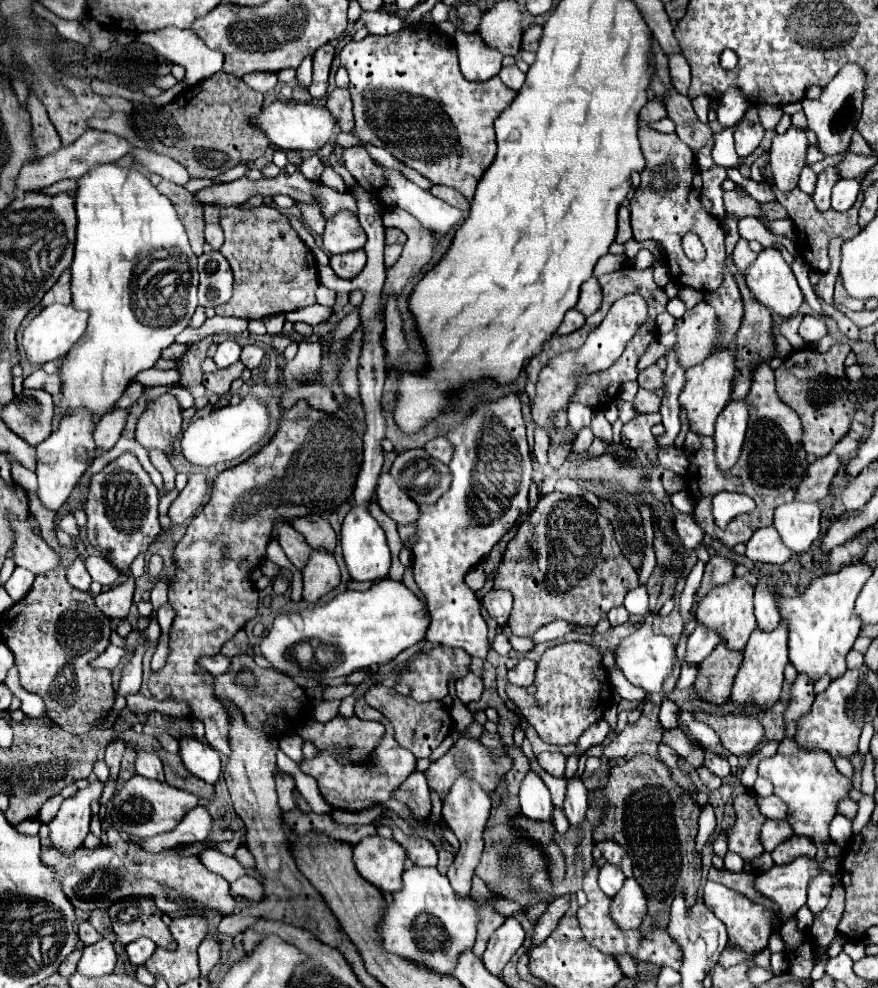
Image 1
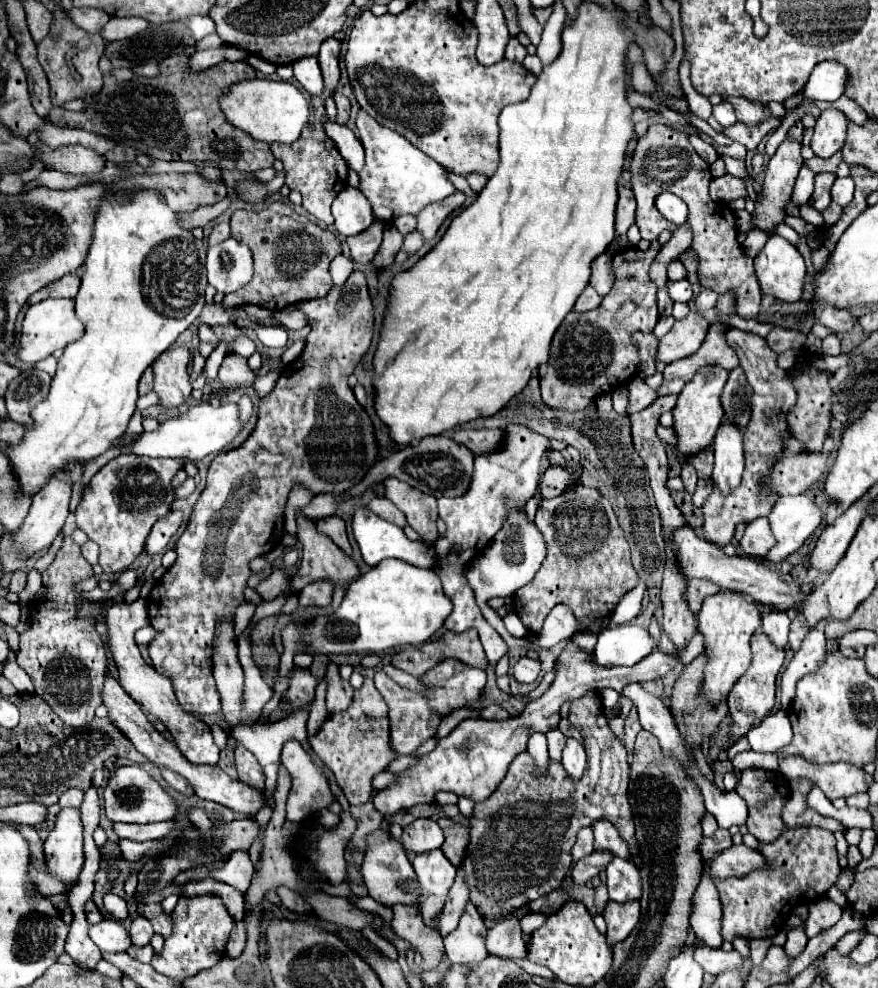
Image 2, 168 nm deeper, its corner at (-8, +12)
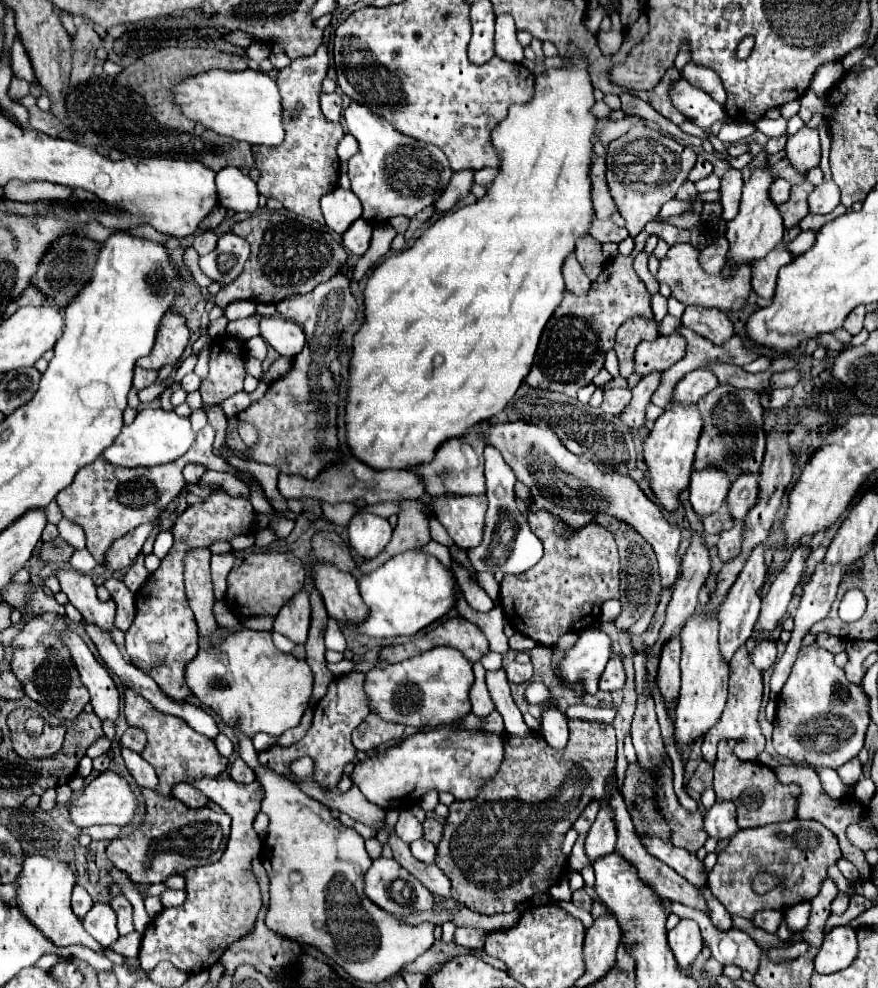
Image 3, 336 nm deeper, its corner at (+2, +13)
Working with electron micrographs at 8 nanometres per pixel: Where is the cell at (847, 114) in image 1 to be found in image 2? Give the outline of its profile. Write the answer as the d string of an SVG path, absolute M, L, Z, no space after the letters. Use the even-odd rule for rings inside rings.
M823 110L811 138L811 150L819 158L831 158L841 150L847 134L847 118L839 110Z

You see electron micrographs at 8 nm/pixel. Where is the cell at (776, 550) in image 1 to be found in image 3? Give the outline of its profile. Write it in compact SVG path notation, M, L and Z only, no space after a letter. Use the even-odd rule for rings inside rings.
M739 521L733 529L721 533L721 539L719 539L719 543L717 543L721 561L731 561L731 559L735 559L735 557L741 553L743 531L745 531L745 523Z

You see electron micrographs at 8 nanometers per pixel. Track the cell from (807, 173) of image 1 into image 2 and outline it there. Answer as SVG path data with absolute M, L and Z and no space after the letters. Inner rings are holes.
M803 166L801 172L799 172L799 176L797 176L795 188L793 188L793 196L791 196L793 206L799 208L799 206L803 206L803 204L809 202L809 198L813 194L813 178L815 178L815 174L807 166Z

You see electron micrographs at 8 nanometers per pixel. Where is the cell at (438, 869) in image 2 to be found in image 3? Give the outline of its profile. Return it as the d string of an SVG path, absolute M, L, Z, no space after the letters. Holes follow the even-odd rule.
M419 839L417 843L411 843L411 853L413 853L415 859L419 859L419 861L423 861L427 865L433 865L437 849L433 847L433 843L429 843L425 839Z

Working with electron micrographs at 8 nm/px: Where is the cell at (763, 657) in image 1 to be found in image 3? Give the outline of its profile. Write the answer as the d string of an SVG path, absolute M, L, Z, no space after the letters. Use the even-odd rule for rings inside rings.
M741 645L733 659L729 661L729 697L727 697L727 705L723 709L721 719L705 733L703 737L703 759L709 763L715 763L715 755L717 755L717 745L723 739L735 739L735 741L745 741L741 747L737 747L737 751L741 753L741 759L755 759L757 753L765 747L765 737L759 729L757 723L757 715L759 715L759 707L761 707L761 697L763 697L763 673L761 669L757 669L751 661L751 655L747 651L745 645Z

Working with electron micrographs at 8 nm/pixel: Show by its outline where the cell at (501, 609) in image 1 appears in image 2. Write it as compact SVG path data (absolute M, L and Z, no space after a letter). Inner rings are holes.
M513 502L507 504L509 506L509 514L507 520L503 522L503 528L495 534L495 538L491 540L491 544L471 560L471 564L467 566L467 582L471 584L477 604L481 606L481 612L487 622L497 630L506 644L511 647L524 647L529 645L527 637L522 639L514 638L505 628L502 618L487 604L487 598L493 596L513 596L521 586L529 584L529 580L533 580L535 572L539 572L545 556L547 556L547 544L543 540L543 534L539 532L539 528L535 526L533 520L527 518L525 508L517 506ZM486 602L486 604L483 604Z

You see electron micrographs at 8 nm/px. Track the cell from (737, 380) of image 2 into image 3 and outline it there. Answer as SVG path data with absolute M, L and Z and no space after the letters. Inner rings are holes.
M719 383L709 395L701 397L697 403L705 419L705 427L699 437L699 447L695 455L695 469L701 469L709 463L723 467L731 479L737 479L741 473L759 471L765 453L765 431L763 431L763 407L759 403L759 393L751 389L737 389L729 383Z

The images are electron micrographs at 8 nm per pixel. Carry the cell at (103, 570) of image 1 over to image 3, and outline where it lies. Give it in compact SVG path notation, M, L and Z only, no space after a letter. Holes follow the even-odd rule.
M63 519L59 525L57 525L58 532L60 537L63 537L69 545L73 545L75 549L81 549L85 543L83 543L83 539L81 539L81 527L79 525L75 525L75 523L71 523L71 521L67 521L67 519Z

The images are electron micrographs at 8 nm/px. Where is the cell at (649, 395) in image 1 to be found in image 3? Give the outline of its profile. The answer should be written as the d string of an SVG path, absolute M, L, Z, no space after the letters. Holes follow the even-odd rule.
M619 387L619 389L609 389L605 391L605 397L603 397L603 405L601 409L609 415L621 415L621 411L629 405L633 393L631 389L627 387Z

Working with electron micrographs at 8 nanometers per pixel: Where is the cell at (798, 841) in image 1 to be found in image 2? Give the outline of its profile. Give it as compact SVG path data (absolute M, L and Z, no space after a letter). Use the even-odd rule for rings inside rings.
M789 828L771 844L759 842L759 852L771 860L771 868L759 868L759 872L717 882L723 902L725 940L733 940L735 936L747 940L773 938L783 930L783 924L797 904L809 904L823 898L841 872L835 836L825 828Z

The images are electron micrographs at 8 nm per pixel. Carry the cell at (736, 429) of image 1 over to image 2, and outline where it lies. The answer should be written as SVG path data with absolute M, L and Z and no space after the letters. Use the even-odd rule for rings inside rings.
M723 422L715 436L715 468L711 480L715 488L727 496L741 484L741 474L745 466L743 458L743 434L735 424Z

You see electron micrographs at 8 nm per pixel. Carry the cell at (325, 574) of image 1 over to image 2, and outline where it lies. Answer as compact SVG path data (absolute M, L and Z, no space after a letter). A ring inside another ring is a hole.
M327 580L313 582L299 592L299 608L307 608L307 606L325 608L331 604L331 596L333 596L333 584L331 582L327 582Z

